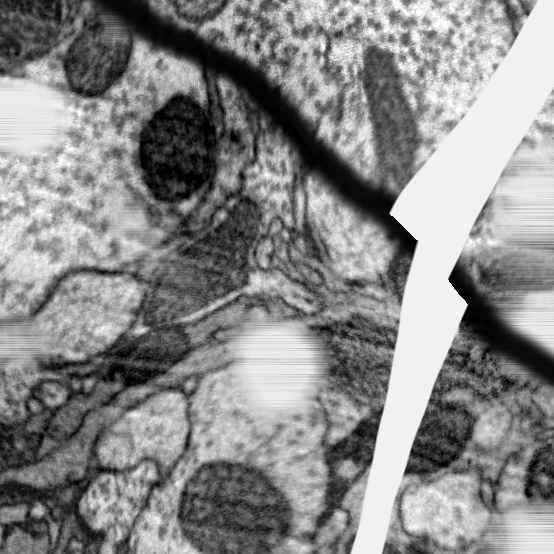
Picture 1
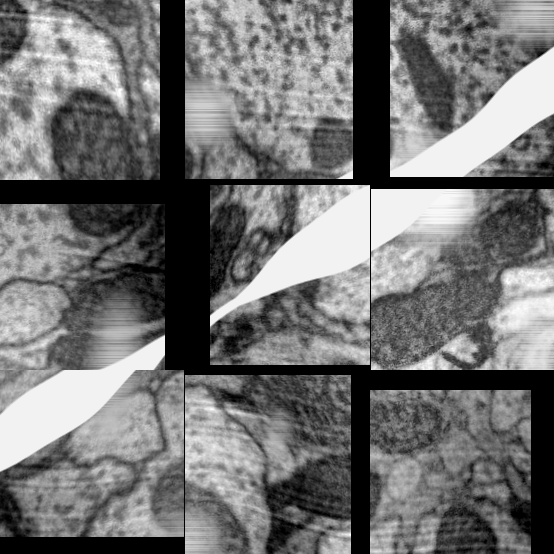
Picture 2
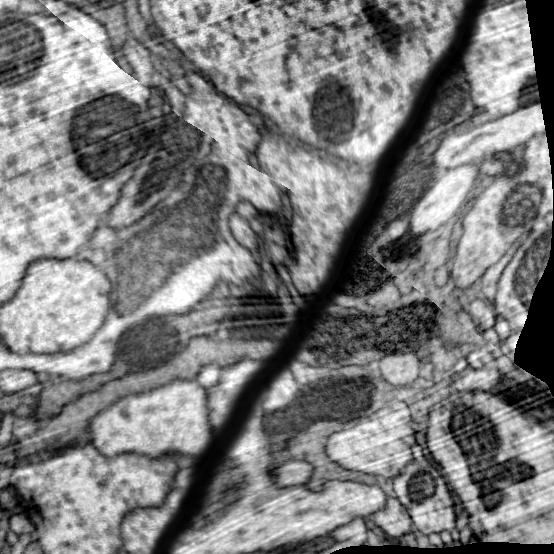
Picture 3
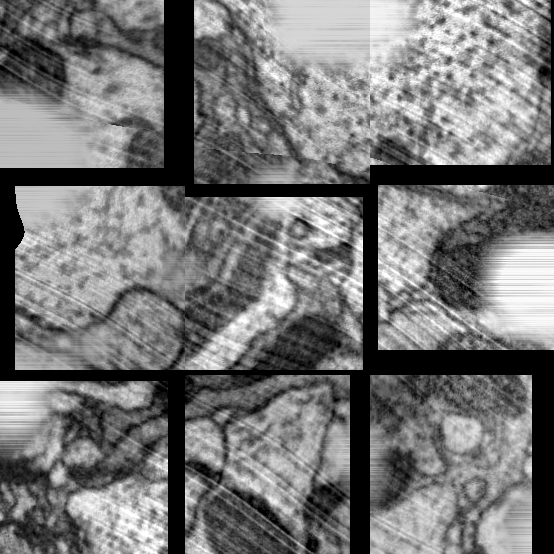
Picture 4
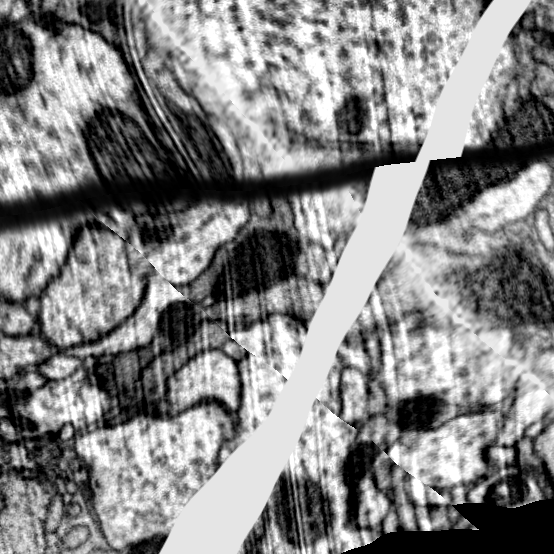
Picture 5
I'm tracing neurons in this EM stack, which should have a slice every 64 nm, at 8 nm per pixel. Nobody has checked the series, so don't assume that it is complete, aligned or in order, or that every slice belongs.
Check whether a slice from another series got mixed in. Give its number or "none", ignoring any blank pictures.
none

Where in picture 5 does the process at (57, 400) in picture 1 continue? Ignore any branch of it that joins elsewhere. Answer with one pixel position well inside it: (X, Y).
(58, 368)

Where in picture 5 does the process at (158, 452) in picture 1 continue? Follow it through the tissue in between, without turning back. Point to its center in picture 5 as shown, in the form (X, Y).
(208, 375)

